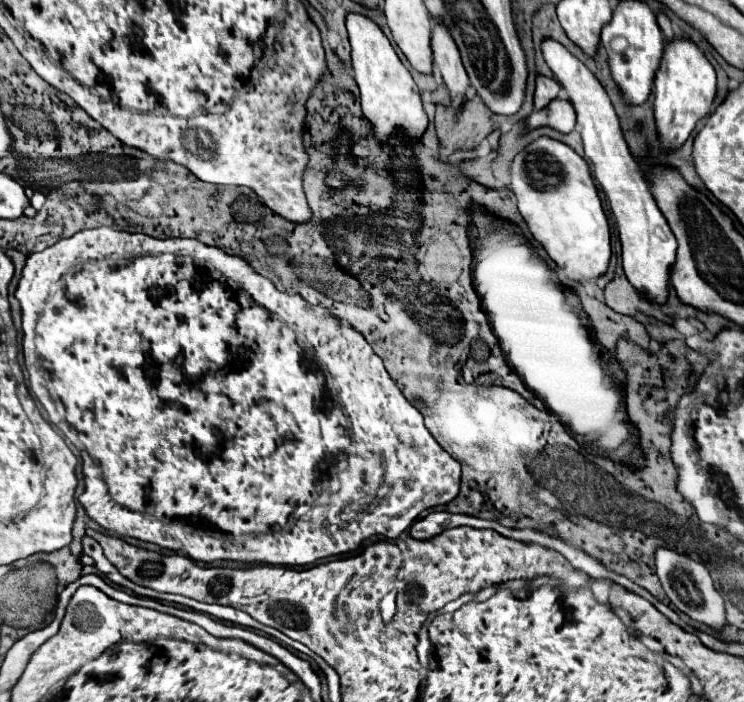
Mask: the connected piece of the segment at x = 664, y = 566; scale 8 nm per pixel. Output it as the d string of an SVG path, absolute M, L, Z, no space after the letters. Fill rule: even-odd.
M659 548L657 558L655 558L655 566L657 566L657 576L661 580L661 586L667 594L667 598L677 606L679 612L687 614L695 622L701 622L717 632L723 632L723 628L727 626L725 604L723 604L721 594L715 590L707 568L701 562L693 562L689 556L681 556L673 550Z

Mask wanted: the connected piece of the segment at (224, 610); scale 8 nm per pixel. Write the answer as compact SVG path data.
M159 594L155 596L155 600L165 600L165 602L175 602L175 604L181 604L181 606L187 606L191 610L197 610L197 612L205 612L207 616L213 616L217 620L225 620L225 622L233 622L233 624L239 624L239 626L247 626L247 628L255 628L255 630L261 630L265 632L267 626L261 626L257 620L253 620L251 616L247 616L245 612L241 610L235 610L231 606L217 606L217 604L203 604L203 602L197 602L197 600L191 600L191 598L185 598L185 596L177 596L177 594Z

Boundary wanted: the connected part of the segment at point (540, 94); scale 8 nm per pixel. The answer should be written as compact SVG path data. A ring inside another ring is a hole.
M537 76L537 88L535 88L535 108L537 108L537 110L545 108L551 100L559 98L559 92L561 92L561 86L559 86L553 78Z

